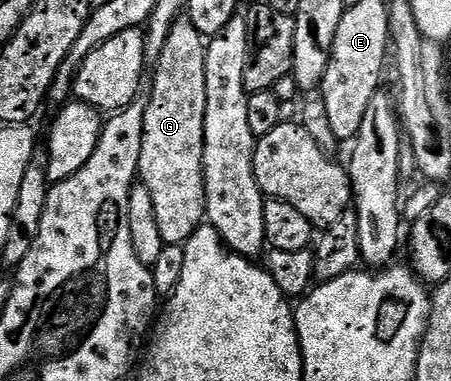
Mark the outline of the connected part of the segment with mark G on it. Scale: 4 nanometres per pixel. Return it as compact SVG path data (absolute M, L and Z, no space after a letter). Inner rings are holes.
M189 16L177 17L174 21L174 28L162 56L156 62L158 71L154 75L154 86L148 92L146 110L144 111L144 139L140 147L140 159L138 160L138 177L144 187L148 187L148 195L152 195L152 207L156 211L156 227L160 227L160 235L167 245L185 246L187 239L196 232L204 223L206 215L206 175L204 173L204 115L208 103L208 87L206 86L206 45L200 31L191 23Z

